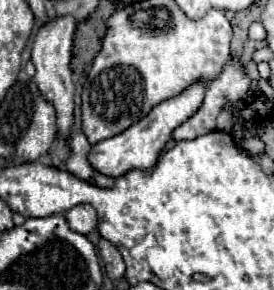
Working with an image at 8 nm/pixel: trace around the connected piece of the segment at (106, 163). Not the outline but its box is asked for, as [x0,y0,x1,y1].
[88,80,208,178]

